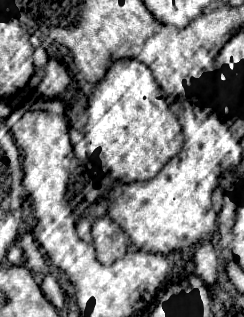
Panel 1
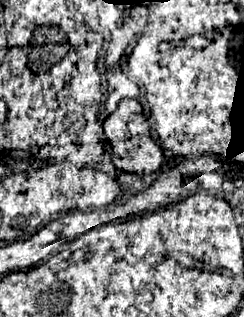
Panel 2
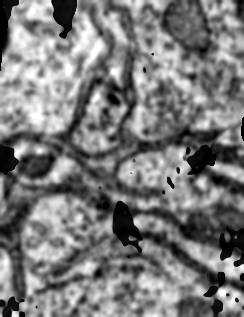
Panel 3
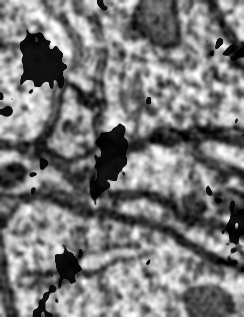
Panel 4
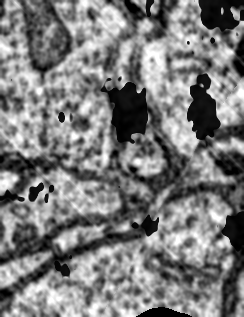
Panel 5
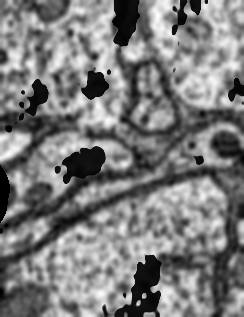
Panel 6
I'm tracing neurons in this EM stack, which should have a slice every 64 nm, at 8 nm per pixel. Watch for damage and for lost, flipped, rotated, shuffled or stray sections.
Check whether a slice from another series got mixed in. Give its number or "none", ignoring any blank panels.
1

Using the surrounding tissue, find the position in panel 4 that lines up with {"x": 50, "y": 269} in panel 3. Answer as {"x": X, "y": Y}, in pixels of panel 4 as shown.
{"x": 32, "y": 276}

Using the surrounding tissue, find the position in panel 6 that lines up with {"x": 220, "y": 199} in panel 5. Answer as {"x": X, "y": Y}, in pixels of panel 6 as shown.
{"x": 214, "y": 182}

